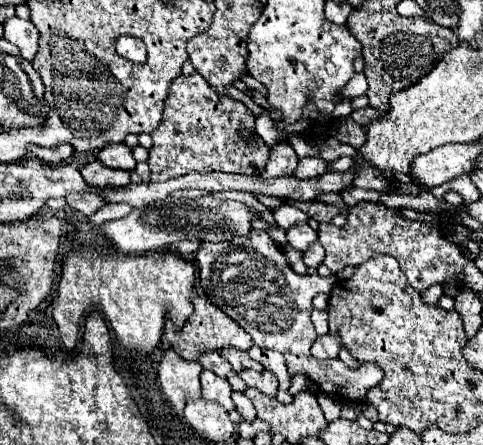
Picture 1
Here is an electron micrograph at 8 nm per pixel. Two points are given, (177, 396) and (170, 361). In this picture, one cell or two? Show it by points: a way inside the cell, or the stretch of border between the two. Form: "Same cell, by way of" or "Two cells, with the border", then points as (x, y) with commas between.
Same cell, by way of (174, 393)

